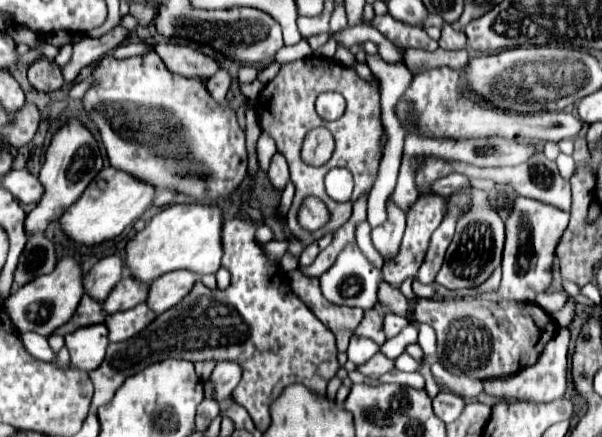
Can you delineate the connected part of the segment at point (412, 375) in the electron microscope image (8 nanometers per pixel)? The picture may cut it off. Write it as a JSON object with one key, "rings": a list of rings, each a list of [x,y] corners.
{"rings":[[[392,370],[384,376],[380,376],[380,382],[396,382],[396,384],[412,386],[418,390],[424,386],[424,378],[418,372],[400,372],[400,370]]]}

